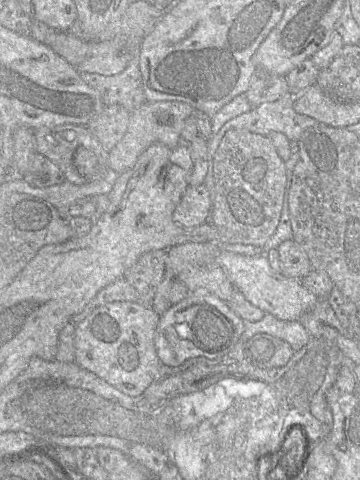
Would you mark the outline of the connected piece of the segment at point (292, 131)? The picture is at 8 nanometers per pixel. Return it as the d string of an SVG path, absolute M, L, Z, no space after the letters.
M289 91L275 101L264 102L230 119L225 123L226 132L229 129L246 129L264 136L271 133L282 133L289 140L298 141L305 129L319 122L295 111L293 107L295 94Z

